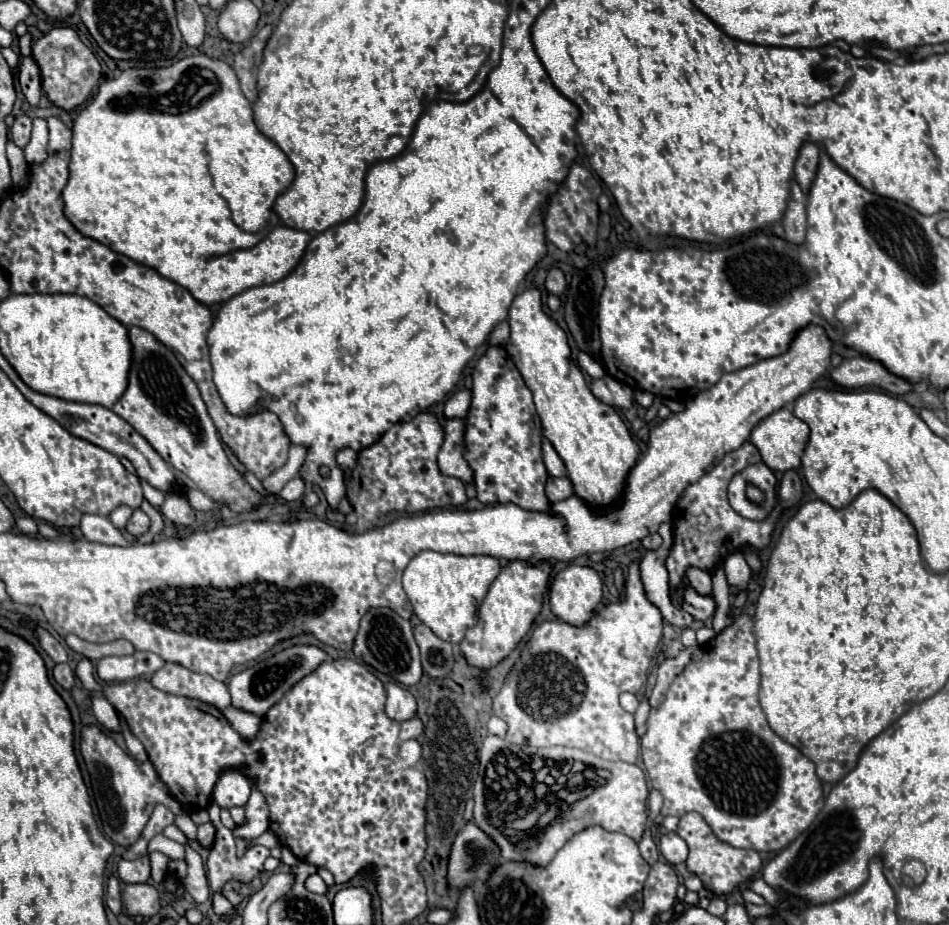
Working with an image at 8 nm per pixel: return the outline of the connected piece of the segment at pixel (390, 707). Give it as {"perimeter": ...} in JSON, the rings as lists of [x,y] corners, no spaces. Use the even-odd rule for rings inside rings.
{"perimeter":[[[390,682],[386,686],[388,692],[388,700],[386,700],[386,714],[396,720],[396,722],[404,722],[416,716],[416,698],[402,688],[396,682]]]}

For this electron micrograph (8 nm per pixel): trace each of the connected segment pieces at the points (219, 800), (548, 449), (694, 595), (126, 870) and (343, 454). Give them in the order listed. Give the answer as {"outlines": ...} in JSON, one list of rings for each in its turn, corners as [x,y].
{"outlines":[[[[224,770],[214,786],[214,802],[220,808],[232,808],[232,806],[244,806],[250,796],[250,782],[248,778],[238,770]]],[[[542,438],[542,454],[544,454],[544,464],[548,468],[548,474],[552,478],[560,478],[566,476],[566,466],[562,462],[562,458],[558,456],[558,452],[554,450],[554,446],[550,444],[550,440]]],[[[686,588],[682,608],[684,608],[694,620],[704,622],[706,618],[710,618],[710,616],[714,614],[716,604],[714,604],[714,598],[712,598],[712,596],[700,596],[694,588]]],[[[140,856],[136,860],[120,860],[118,876],[126,884],[148,882],[148,878],[150,878],[150,860],[148,860],[148,856]]],[[[344,448],[337,454],[336,461],[344,471],[356,466],[358,454],[351,448]]]]}

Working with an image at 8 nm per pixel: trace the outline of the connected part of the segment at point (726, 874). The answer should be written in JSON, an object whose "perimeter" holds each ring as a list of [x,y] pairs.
{"perimeter":[[[688,812],[680,818],[680,824],[676,828],[676,834],[688,844],[690,854],[686,860],[686,868],[696,874],[702,884],[714,894],[714,896],[726,896],[730,894],[738,884],[752,880],[762,870],[762,858],[756,850],[740,850],[732,848],[718,838],[714,838],[712,830],[706,826],[704,818],[698,812]]]}

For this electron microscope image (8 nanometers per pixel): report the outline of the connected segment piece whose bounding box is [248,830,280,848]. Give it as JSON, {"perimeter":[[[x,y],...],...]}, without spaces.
{"perimeter":[[[266,830],[262,836],[258,836],[258,838],[252,840],[248,848],[259,844],[266,846],[266,848],[276,848],[276,846],[280,846],[280,842],[278,842],[278,838],[276,838],[276,834],[274,834],[272,830]]]}

